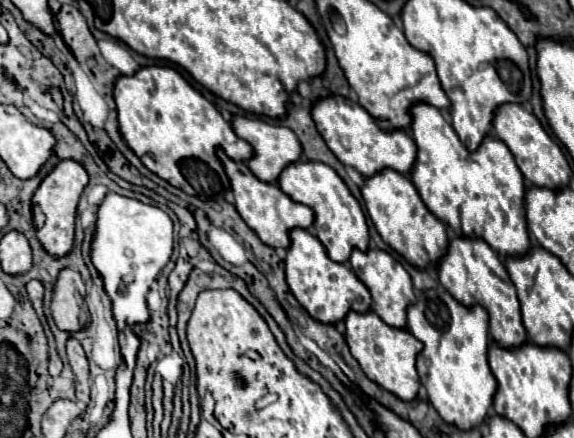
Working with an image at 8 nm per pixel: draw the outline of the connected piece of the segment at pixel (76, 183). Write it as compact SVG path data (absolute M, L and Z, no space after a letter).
M62 159L38 185L36 193L34 193L34 203L40 205L42 213L46 215L46 223L44 227L36 229L36 235L40 239L40 243L44 245L44 249L54 255L54 257L62 257L66 255L72 245L74 245L74 219L76 219L76 205L78 199L84 191L84 187L88 185L88 173L86 169L74 161L74 159Z

